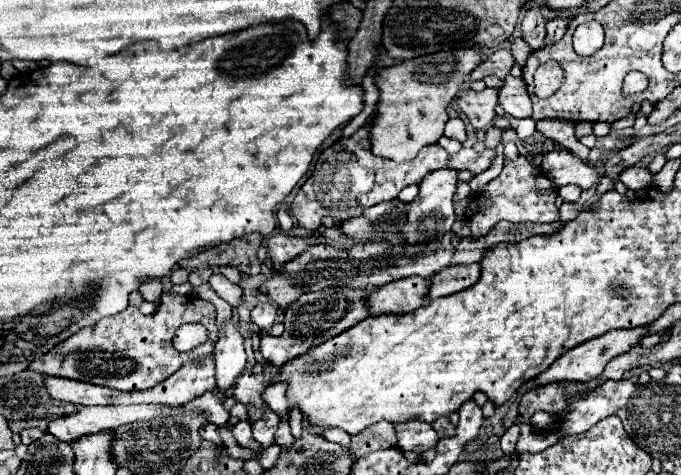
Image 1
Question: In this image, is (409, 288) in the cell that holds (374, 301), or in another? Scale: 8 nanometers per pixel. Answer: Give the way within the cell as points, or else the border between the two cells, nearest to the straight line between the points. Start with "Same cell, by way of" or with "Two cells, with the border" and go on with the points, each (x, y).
Same cell, by way of (391, 292)

